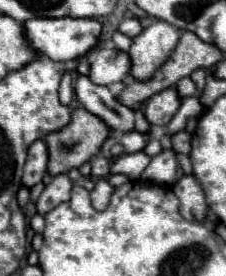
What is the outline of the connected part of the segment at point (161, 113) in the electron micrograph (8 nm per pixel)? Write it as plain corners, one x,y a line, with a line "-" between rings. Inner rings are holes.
173,87
165,89
145,101
145,119
149,121
149,125
167,125
179,105
181,101
177,97
177,91

